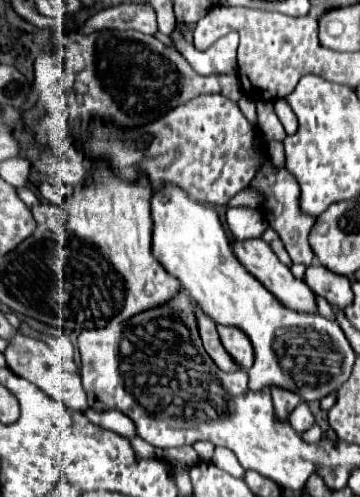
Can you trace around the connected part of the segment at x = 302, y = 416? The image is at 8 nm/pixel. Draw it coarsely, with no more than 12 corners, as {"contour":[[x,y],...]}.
{"contour":[[307,403],[297,405],[289,423],[297,433],[315,425]]}

